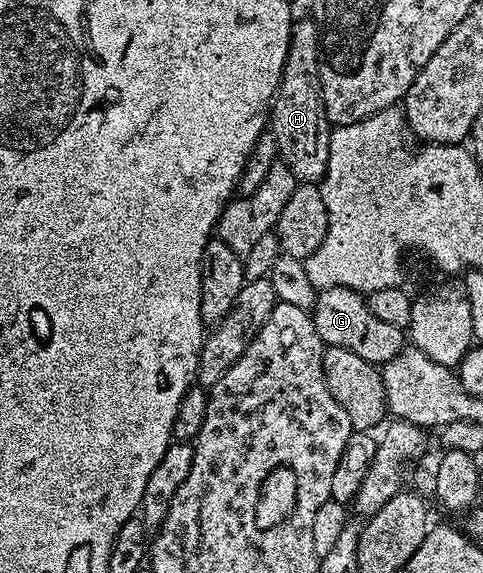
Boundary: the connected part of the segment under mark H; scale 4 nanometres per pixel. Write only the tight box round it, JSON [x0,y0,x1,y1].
[269,16,332,184]

